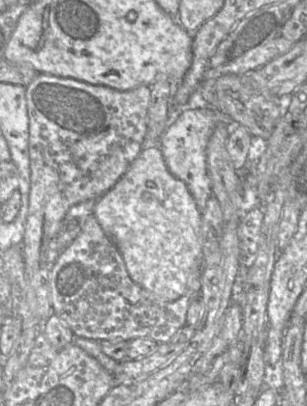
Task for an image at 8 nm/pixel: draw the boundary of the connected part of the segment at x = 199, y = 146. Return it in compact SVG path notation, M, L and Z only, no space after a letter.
M185 107L178 117L168 125L157 144L168 170L186 184L201 212L212 195L206 162L207 145L216 126L227 120L229 119L222 113L211 107Z

